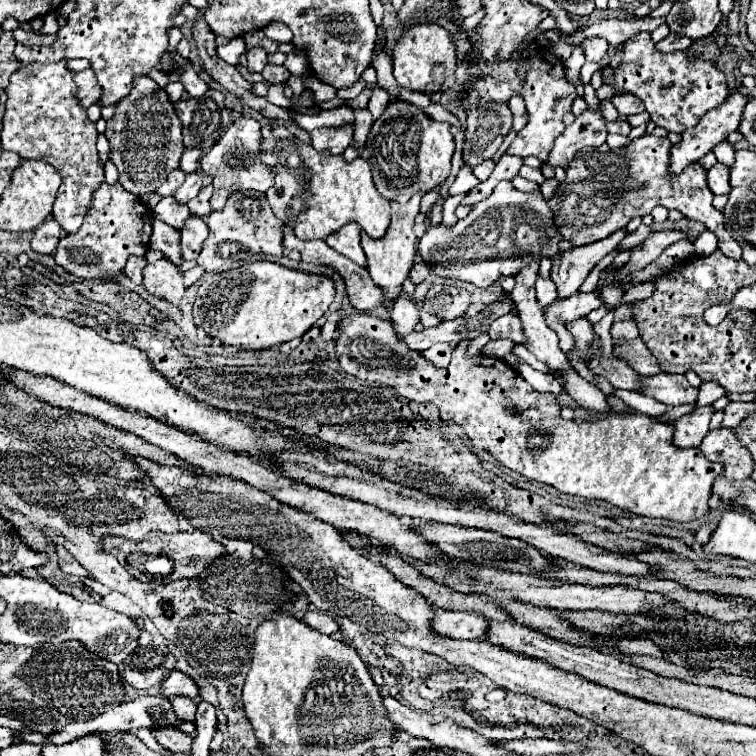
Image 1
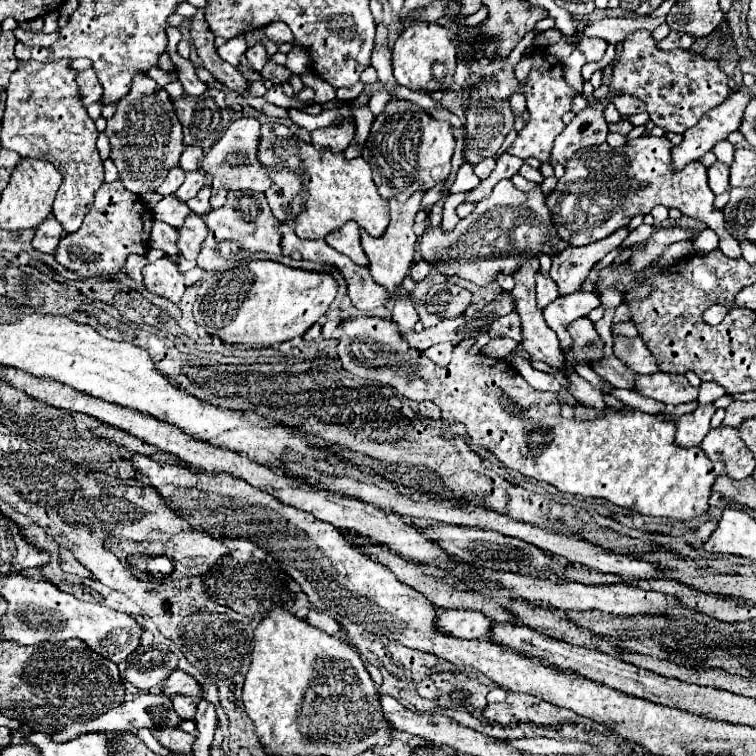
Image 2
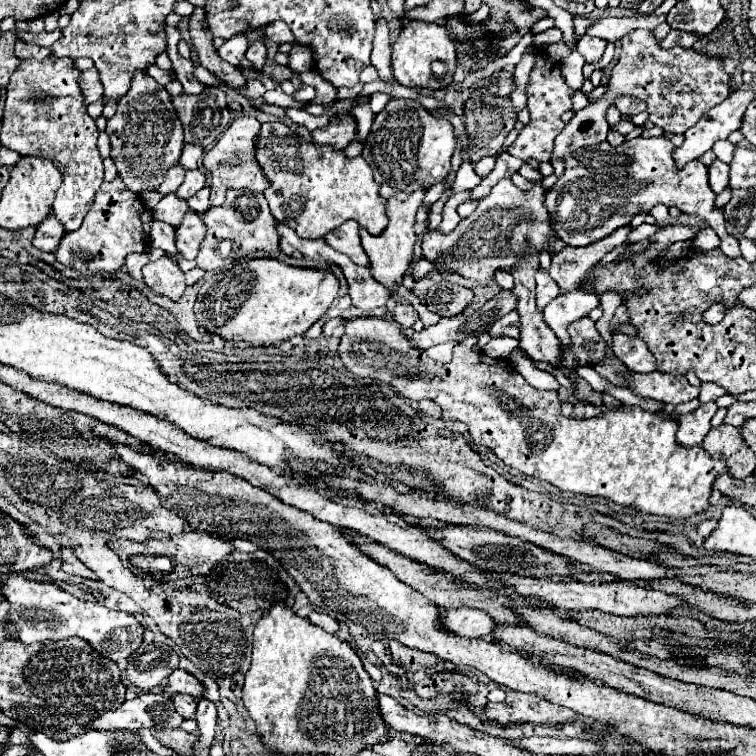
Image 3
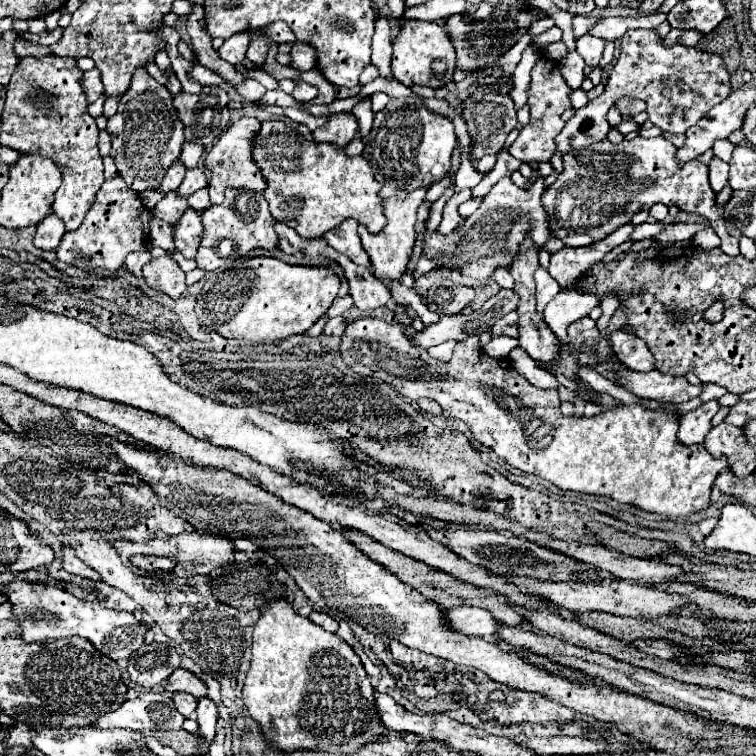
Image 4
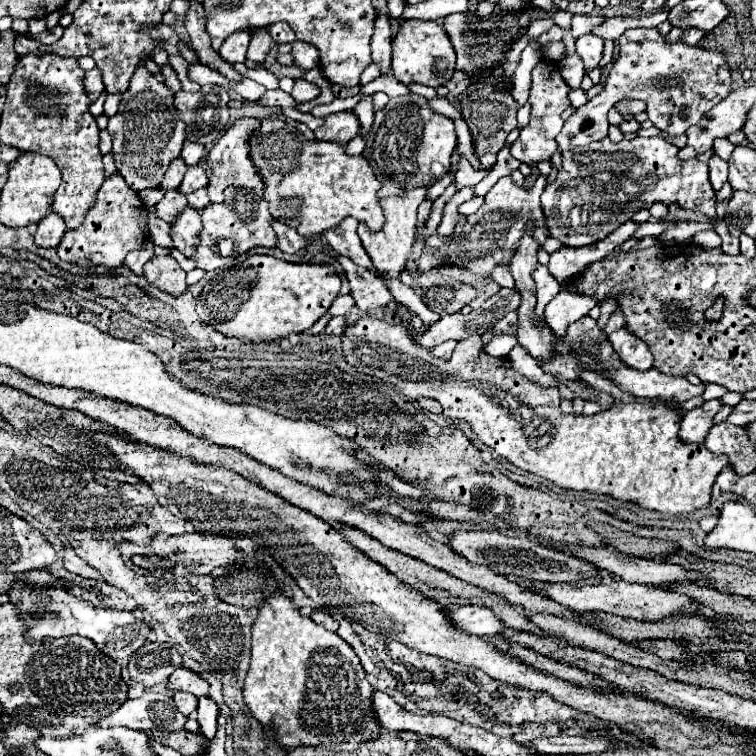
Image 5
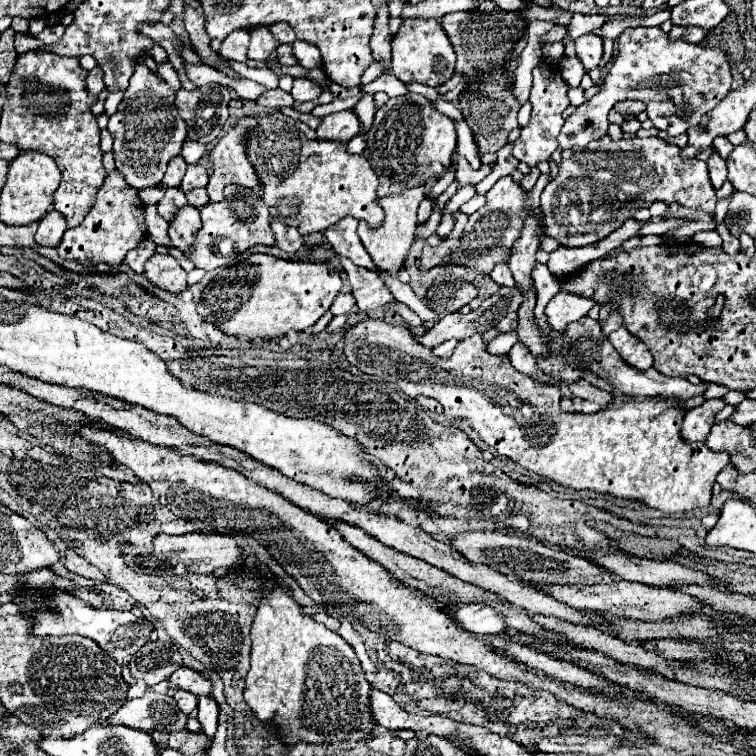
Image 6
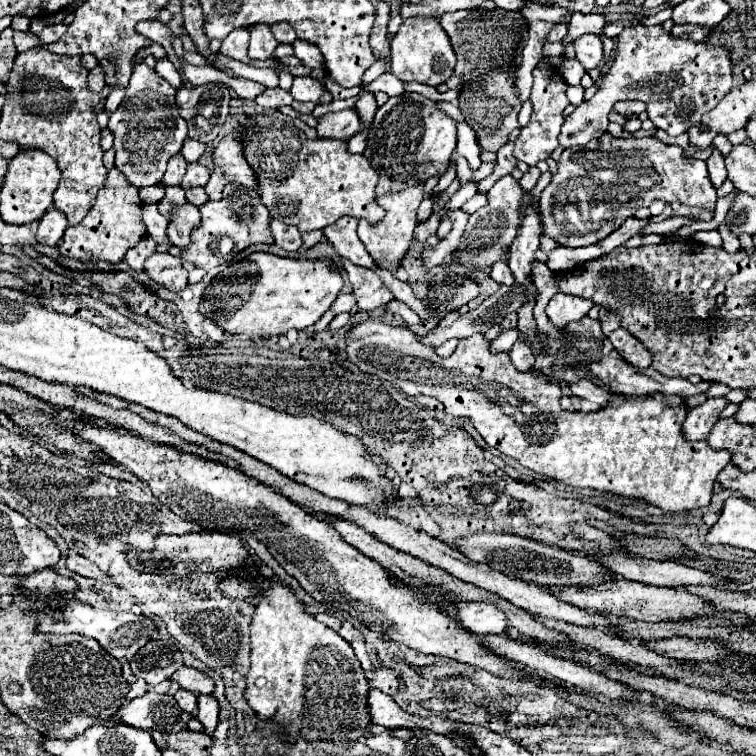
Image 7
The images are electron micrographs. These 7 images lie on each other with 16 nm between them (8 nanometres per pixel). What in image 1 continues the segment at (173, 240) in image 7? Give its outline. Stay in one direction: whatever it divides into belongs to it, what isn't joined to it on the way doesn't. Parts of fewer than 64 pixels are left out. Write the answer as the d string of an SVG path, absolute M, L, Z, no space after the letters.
M190 214L190 218L184 222L184 228L180 230L182 258L184 260L196 260L206 236L208 236L208 226L204 224L204 220Z

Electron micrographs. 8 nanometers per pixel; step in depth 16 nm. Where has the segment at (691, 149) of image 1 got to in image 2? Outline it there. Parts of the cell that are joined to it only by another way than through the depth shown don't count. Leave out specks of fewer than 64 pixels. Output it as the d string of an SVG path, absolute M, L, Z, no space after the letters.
M740 88L732 92L722 104L708 110L708 114L700 118L696 126L684 132L684 142L680 146L674 146L674 168L682 170L688 162L704 156L718 140L724 140L730 132L738 130L740 120L744 116L744 108L752 98L754 94L748 88Z

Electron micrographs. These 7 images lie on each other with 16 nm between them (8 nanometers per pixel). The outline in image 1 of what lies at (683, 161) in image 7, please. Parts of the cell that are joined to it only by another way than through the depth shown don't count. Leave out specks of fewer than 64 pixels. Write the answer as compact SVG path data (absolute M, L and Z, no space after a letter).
M640 136L630 140L628 146L610 148L602 144L598 148L578 152L568 164L566 178L558 182L554 196L548 200L558 224L558 234L574 246L586 246L596 240L610 236L612 232L626 228L636 216L646 216L654 206L676 208L684 216L702 222L708 230L718 236L720 250L734 260L740 260L742 250L738 242L726 232L724 216L712 206L714 194L706 182L706 170L692 162L680 174L670 174L670 140L656 136Z

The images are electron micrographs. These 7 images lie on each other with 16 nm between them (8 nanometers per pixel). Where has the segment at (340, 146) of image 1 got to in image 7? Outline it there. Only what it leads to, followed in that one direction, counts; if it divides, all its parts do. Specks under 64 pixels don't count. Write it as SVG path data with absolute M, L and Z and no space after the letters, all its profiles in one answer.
M354 108L330 112L330 114L324 114L316 120L318 120L316 132L320 138L344 138L344 140L348 140L348 136L354 136L356 130L362 128L362 120Z

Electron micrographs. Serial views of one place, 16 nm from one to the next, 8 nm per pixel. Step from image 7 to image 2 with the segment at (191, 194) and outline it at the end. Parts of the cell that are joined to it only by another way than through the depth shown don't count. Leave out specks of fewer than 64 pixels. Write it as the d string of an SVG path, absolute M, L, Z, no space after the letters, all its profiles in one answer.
M204 186L204 188L198 192L198 196L192 198L192 200L188 202L190 210L196 212L196 214L200 214L200 216L206 214L206 212L210 210L210 202L208 202L208 198L210 198L210 186Z

